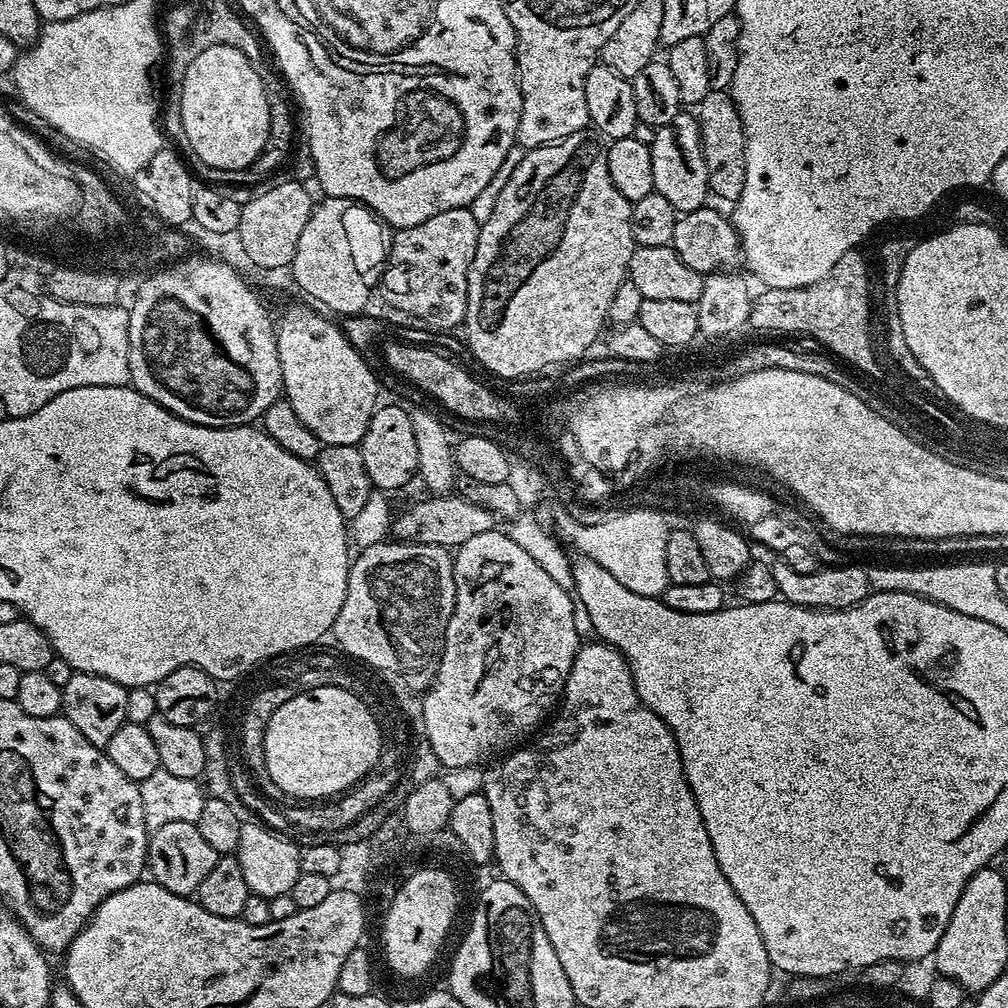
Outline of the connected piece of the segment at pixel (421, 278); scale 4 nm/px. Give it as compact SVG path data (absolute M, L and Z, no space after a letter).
M471 207L455 208L454 210L442 210L442 214L434 214L434 218L426 218L426 222L418 222L418 226L401 228L391 237L388 245L388 258L382 268L382 289L388 295L388 300L400 312L405 312L408 316L417 316L417 321L431 326L436 330L452 330L452 327L463 325L466 314L466 302L468 301L468 275L470 274L470 262L474 262L474 250L478 246L478 234L480 233L480 223L474 218Z

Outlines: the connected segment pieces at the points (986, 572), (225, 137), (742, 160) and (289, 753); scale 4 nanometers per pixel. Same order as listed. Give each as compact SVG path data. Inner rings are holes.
M892 562L892 565L884 564L881 568L869 567L868 583L878 592L913 592L922 598L950 606L950 610L958 610L958 614L970 614L970 618L987 620L990 616L988 600L1000 600L996 570L991 563L976 563L980 562L924 562L919 566L903 568L900 565L903 563Z
M209 46L190 62L190 66L186 66L186 74L178 85L182 130L186 130L187 151L193 152L205 164L205 169L242 170L262 154L267 144L264 132L270 134L270 113L264 108L264 96L269 89L260 75L261 69L250 66L250 58L246 58L242 50L234 50L234 46Z
M713 90L702 98L698 106L698 119L709 193L720 200L734 202L742 194L742 186L746 186L746 138L742 118L727 91Z
M337 685L305 688L274 710L265 728L265 768L285 797L292 799L293 796L296 802L320 802L331 795L329 788L341 793L350 778L368 768L374 759L376 737L372 716L368 716L368 712L364 712L348 692L343 692Z

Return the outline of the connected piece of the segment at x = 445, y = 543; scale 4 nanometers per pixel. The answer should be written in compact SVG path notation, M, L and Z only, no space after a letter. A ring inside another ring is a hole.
M436 494L432 500L420 500L405 512L397 511L390 525L390 532L397 541L413 544L433 544L439 548L455 550L462 542L478 534L486 534L497 527L498 517L490 510L470 502L459 494ZM396 535L396 536L395 536Z

